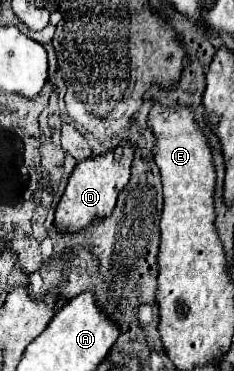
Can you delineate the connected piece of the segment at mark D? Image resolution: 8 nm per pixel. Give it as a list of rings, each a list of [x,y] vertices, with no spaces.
[[[123,145],[107,155],[101,155],[95,159],[85,159],[83,163],[79,163],[75,167],[75,171],[71,173],[67,189],[57,205],[55,229],[63,235],[69,235],[69,233],[79,233],[79,231],[95,225],[95,221],[107,219],[115,209],[119,193],[123,191],[123,187],[129,181],[131,161],[133,161],[133,149],[129,145]]]

